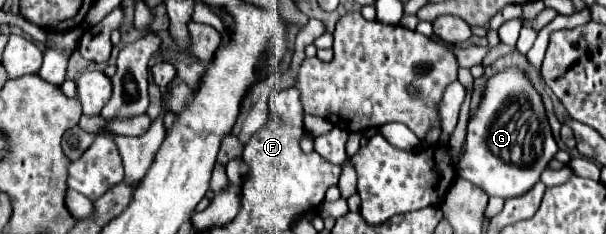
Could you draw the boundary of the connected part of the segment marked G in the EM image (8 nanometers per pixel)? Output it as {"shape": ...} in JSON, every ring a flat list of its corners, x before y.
{"shape":[[508,68,492,76,480,108,468,122,466,154,458,164,460,176,480,186,488,196,516,198,534,188,556,152,558,146,552,138,542,100,522,70]]}

